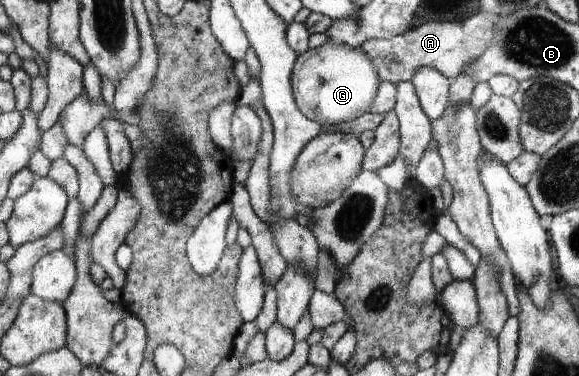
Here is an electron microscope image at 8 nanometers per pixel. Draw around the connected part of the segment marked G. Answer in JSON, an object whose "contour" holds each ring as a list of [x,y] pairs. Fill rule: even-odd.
{"contour":[[[330,39],[322,46],[308,50],[306,55],[300,55],[296,62],[292,78],[295,100],[310,120],[322,127],[332,127],[340,123],[348,123],[365,113],[372,107],[378,86],[381,81],[376,75],[370,58],[359,47],[350,47],[344,44],[334,44]]]}

